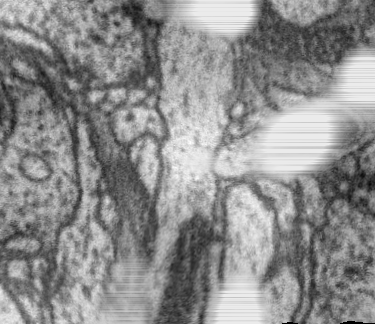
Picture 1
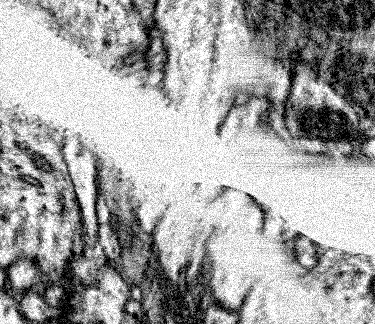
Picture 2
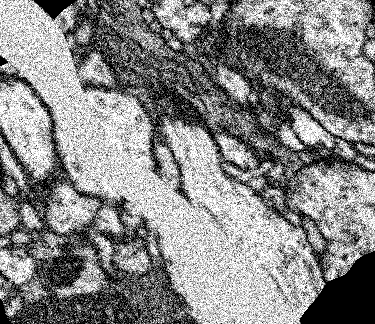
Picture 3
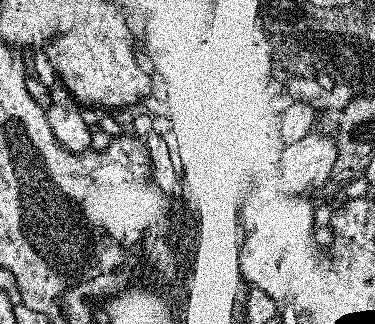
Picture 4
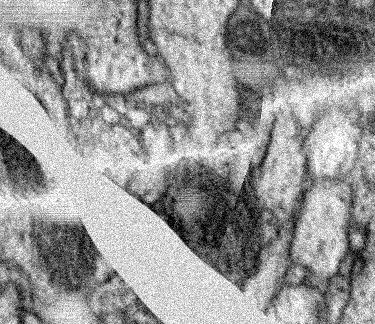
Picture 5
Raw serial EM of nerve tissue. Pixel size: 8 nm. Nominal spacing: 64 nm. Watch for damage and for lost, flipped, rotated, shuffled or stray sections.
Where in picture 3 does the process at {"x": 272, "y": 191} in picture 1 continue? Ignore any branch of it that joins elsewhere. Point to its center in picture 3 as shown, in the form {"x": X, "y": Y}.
{"x": 67, "y": 213}

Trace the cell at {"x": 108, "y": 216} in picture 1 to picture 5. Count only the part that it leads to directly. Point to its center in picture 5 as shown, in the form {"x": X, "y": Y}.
{"x": 152, "y": 184}

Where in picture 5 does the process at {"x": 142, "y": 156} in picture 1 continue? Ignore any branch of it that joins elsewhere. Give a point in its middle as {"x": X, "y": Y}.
{"x": 157, "y": 141}

